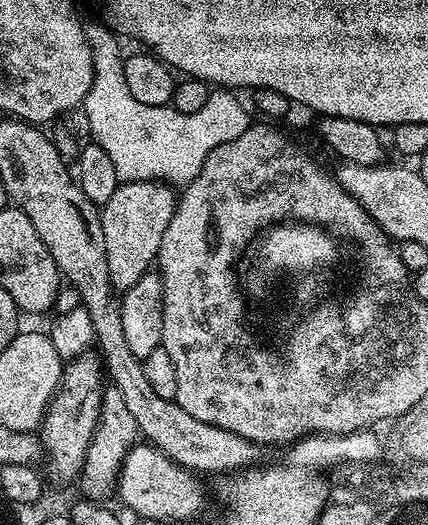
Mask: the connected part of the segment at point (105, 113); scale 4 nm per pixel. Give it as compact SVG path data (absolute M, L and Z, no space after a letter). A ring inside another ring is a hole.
M87 21L83 26L83 32L85 33L86 43L91 48L91 56L93 57L94 63L94 81L93 85L90 86L89 93L86 95L83 102L83 110L85 109L85 115L87 117L87 123L89 129L92 133L90 135L94 142L97 142L106 153L109 154L109 157L112 158L113 167L117 172L117 175L120 179L120 182L166 182L168 184L181 187L188 183L191 183L193 177L200 172L201 165L204 164L205 157L209 155L217 147L217 145L223 145L227 141L231 141L235 137L239 137L241 133L245 131L247 127L251 125L251 119L244 107L244 105L239 101L238 97L232 90L229 89L215 89L212 90L212 93L209 97L209 101L206 102L205 108L201 109L198 113L185 114L181 113L179 110L174 107L168 106L151 106L151 105L141 105L141 101L134 100L133 95L129 93L128 85L125 82L125 73L124 73L124 52L121 53L121 47L119 45L118 39L115 37L116 32L110 27L105 27L101 23L95 21Z

